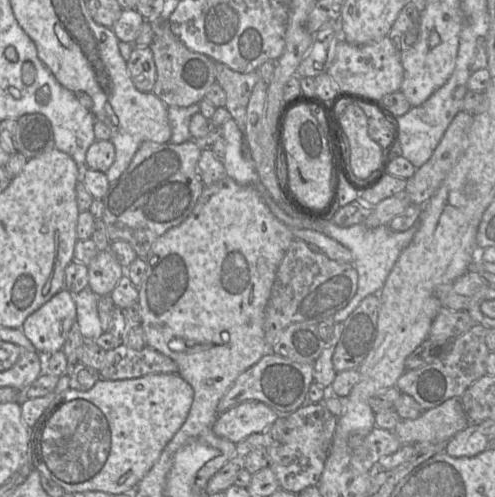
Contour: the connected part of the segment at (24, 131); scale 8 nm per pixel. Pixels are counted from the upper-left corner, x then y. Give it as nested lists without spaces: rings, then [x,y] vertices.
[[[25,114],[18,118],[17,123],[16,150],[27,159],[37,157],[55,147],[51,123],[43,114]]]

